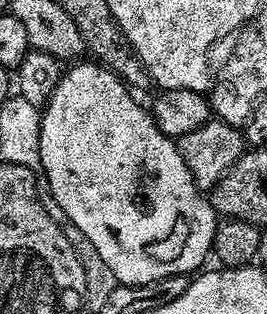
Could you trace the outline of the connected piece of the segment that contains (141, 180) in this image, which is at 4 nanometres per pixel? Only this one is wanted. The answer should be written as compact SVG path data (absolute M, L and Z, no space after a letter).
M75 63L71 69L62 74L56 89L48 99L45 108L39 118L39 169L47 176L46 184L51 190L51 197L59 201L59 206L63 212L63 217L70 224L81 227L85 231L85 236L97 247L97 252L101 254L101 259L109 263L109 271L115 273L116 282L124 286L143 285L153 283L155 280L165 279L166 276L177 276L179 274L191 275L196 272L195 265L203 261L203 256L211 253L211 234L213 232L213 210L211 202L205 196L204 190L197 187L193 175L187 169L186 163L179 156L178 144L173 143L172 138L165 137L153 118L146 112L139 113L135 105L131 105L130 88L125 87L124 82L119 80L118 75L110 71L99 73L100 66L95 63L83 65Z

